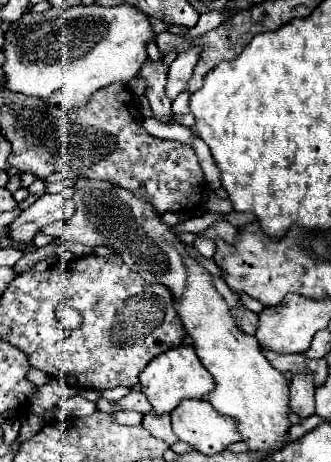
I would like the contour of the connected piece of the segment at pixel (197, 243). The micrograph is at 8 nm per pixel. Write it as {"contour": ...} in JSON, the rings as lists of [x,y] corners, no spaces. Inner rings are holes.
{"contour":[[[199,236],[196,237],[193,246],[202,256],[208,259],[213,257],[216,250],[216,245],[213,240],[201,238]]]}

